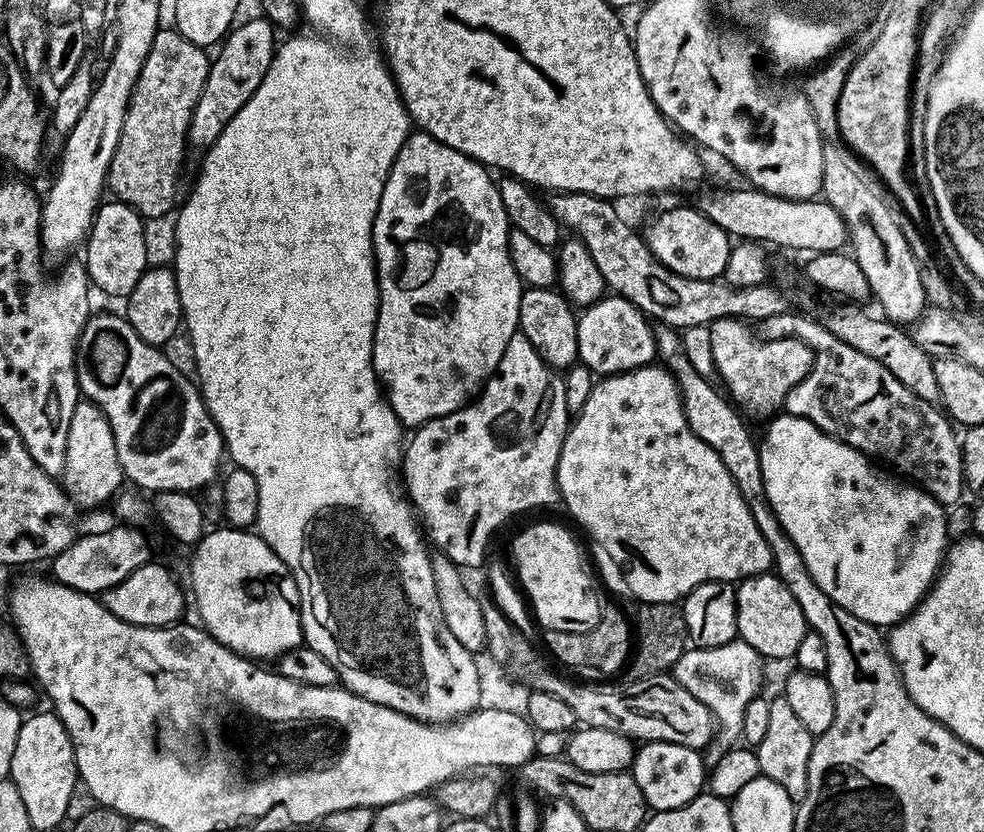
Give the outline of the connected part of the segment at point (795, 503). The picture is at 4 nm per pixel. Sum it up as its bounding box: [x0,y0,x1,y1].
[758,414,950,626]

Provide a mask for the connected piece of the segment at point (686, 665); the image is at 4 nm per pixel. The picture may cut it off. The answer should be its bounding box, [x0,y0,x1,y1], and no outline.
[674,638,764,750]

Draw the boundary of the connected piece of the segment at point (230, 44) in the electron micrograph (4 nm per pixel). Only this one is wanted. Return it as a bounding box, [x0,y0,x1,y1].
[187,18,278,150]

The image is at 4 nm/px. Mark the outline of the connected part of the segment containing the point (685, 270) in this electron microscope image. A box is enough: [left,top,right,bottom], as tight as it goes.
[642,206,732,280]

